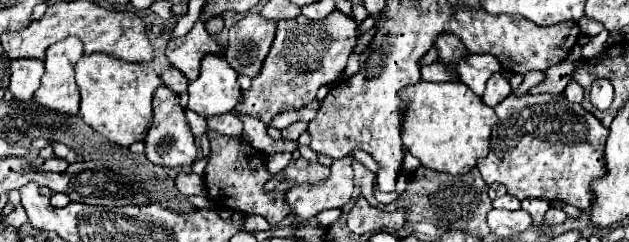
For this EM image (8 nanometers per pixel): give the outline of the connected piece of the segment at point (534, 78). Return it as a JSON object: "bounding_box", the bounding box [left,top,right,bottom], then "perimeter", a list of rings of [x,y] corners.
{"bounding_box":[510,73,542,97],"perimeter":[[[528,73],[526,77],[524,77],[524,81],[522,81],[522,85],[518,87],[518,89],[512,89],[512,93],[510,95],[514,95],[514,97],[522,97],[522,95],[526,95],[534,85],[538,85],[538,83],[542,83],[542,73]]]}

